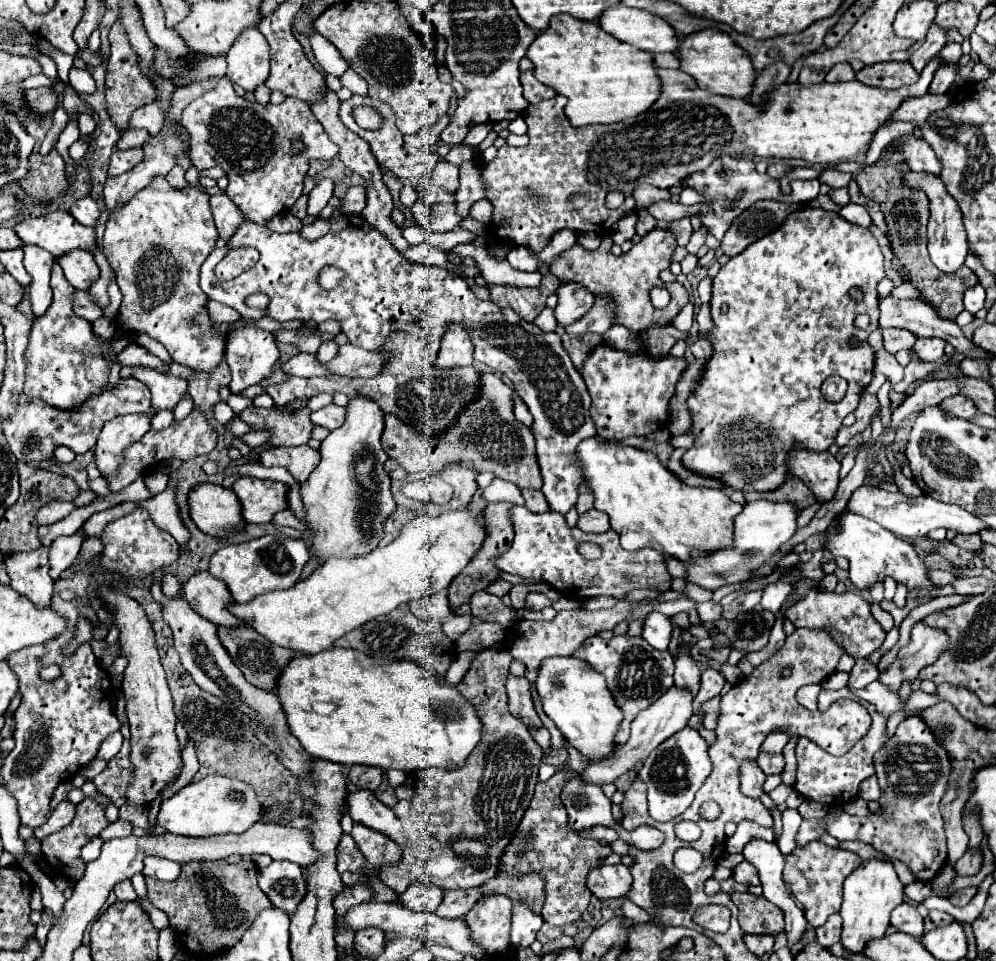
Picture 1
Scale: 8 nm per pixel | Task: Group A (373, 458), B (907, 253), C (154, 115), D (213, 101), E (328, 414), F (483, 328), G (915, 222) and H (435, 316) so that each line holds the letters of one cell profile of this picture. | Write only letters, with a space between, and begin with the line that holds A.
A
B G
C
D
E
F H

